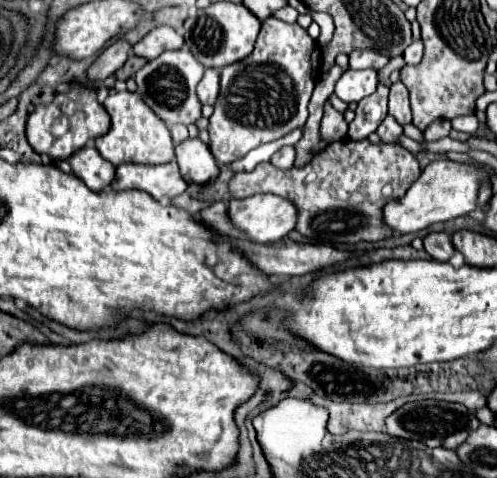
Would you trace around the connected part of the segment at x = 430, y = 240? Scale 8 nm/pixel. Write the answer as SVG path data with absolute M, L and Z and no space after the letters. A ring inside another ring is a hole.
M428 233L424 237L424 249L436 261L448 261L454 255L454 245L446 233Z

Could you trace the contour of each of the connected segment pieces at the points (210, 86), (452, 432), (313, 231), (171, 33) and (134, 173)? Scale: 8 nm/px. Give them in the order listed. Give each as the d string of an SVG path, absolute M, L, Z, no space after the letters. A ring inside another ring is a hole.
M206 69L202 81L198 83L198 99L202 103L214 105L220 91L220 69Z
M444 401L406 403L386 419L386 429L392 437L414 439L426 443L428 447L446 447L446 449L460 447L468 439L470 431L476 431L478 427L480 421L476 419L476 413L472 409L460 403L444 403Z
M342 139L330 143L300 169L292 167L282 171L270 163L260 163L254 171L236 173L230 181L230 191L236 199L256 193L274 193L290 199L298 207L296 231L312 241L360 243L392 237L394 231L382 223L382 207L392 199L402 197L418 177L418 161L404 147L386 143L372 145L368 139Z
M156 27L152 29L142 41L138 41L132 51L138 57L144 59L154 59L158 57L162 51L172 51L172 49L180 49L184 45L184 37L180 33L176 33L172 27Z
M176 161L164 165L134 165L124 163L116 167L116 179L110 185L116 191L140 189L150 193L156 201L174 199L186 191L188 183L182 179Z

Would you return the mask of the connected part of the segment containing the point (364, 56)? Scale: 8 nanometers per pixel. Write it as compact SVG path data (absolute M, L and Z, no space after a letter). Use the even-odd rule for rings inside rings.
M354 51L350 53L350 69L380 69L388 63L388 57L378 51Z

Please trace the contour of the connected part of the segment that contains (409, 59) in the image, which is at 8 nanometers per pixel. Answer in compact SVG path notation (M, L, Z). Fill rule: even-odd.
M412 41L412 45L404 51L404 61L406 61L406 65L418 65L420 59L422 59L422 53L424 53L422 41Z

